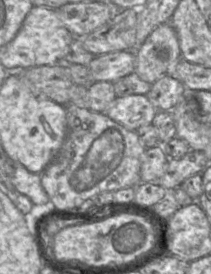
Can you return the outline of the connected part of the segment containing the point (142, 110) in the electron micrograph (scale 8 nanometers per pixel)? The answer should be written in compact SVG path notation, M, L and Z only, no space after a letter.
M141 94L117 97L102 113L126 129L136 131L151 124L158 111L146 95Z

